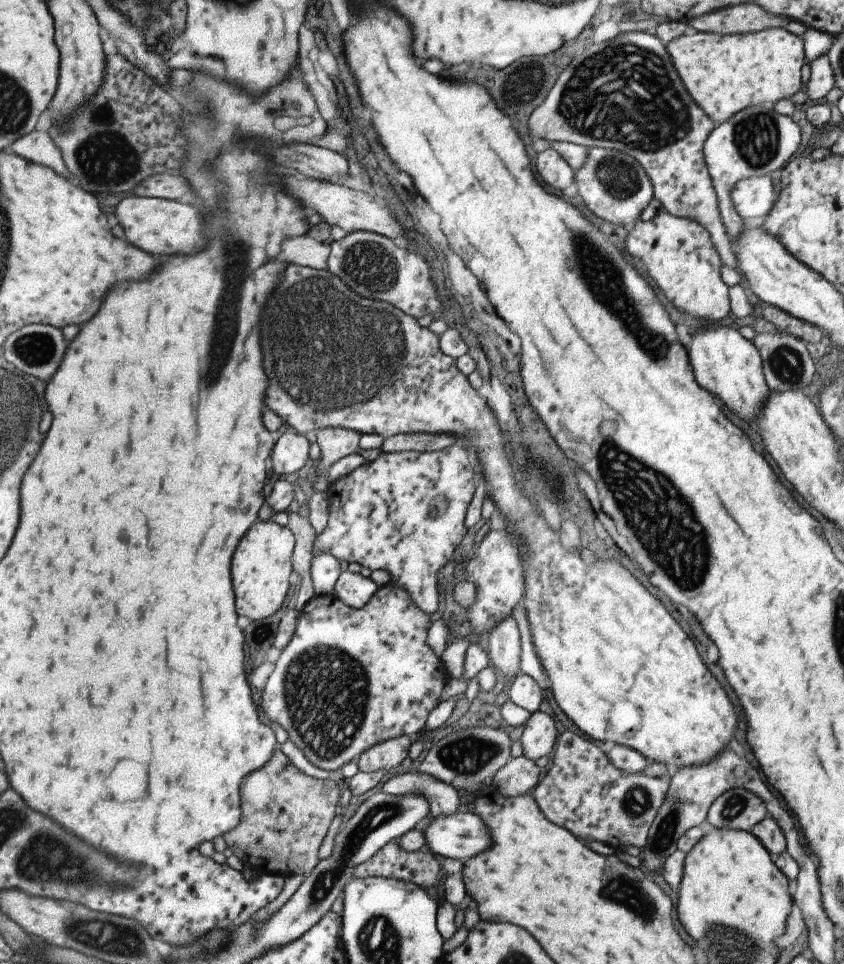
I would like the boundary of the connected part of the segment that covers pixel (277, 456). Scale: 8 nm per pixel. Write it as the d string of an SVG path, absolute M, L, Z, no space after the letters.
M282 433L271 450L271 468L279 476L297 472L308 458L310 444L301 433Z

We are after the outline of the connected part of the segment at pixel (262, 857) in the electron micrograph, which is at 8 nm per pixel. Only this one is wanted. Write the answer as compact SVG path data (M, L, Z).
M279 748L270 759L248 772L239 783L239 822L222 834L226 847L244 865L257 872L306 876L319 862L317 849L337 812L340 785L331 778L319 780L299 772Z

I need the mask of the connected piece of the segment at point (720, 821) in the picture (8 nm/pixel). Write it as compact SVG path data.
M730 789L720 794L708 808L707 824L714 829L731 829L749 832L750 828L765 818L761 800L745 789Z

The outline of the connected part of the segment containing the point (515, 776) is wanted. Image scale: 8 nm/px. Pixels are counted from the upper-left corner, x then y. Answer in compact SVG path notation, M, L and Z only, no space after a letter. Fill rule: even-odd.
M522 754L510 758L497 770L488 786L495 787L503 796L519 796L530 792L538 783L540 773L535 761Z

